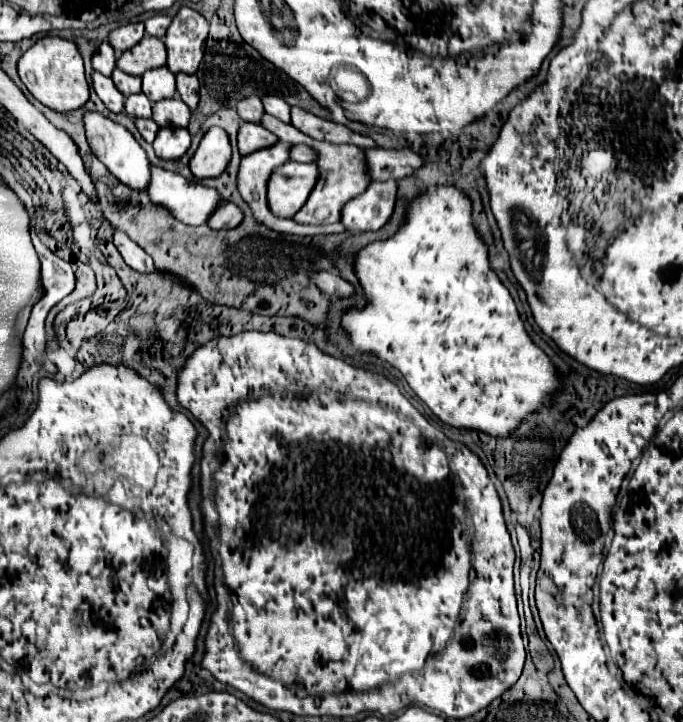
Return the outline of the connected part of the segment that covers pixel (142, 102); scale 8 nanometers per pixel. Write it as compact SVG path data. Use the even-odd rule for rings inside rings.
M132 94L126 98L126 112L132 118L152 118L152 104L144 94Z

